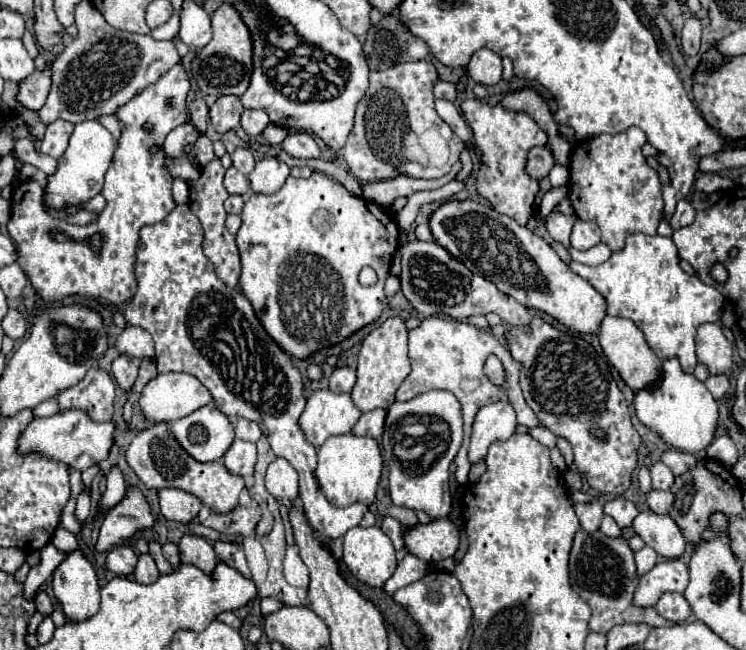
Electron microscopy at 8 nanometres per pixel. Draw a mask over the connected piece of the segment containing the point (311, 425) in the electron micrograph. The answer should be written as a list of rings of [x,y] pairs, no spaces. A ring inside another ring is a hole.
[[[317,390],[307,400],[299,418],[299,428],[303,430],[305,440],[319,448],[329,436],[349,434],[359,416],[361,412],[355,408],[349,394]]]

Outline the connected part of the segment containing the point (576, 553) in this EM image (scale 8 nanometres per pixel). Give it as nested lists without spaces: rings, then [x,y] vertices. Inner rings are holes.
[[[579,530],[573,540],[569,574],[573,590],[591,606],[593,616],[589,628],[593,632],[607,634],[617,624],[649,624],[653,628],[673,626],[671,620],[665,620],[655,612],[655,608],[637,608],[633,606],[633,592],[637,588],[637,572],[633,562],[633,552],[623,538],[609,538],[603,532],[583,532]]]

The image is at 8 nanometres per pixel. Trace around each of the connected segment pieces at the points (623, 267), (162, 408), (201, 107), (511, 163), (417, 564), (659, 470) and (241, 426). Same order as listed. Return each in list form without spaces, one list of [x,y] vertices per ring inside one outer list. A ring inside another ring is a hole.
[[[631,234],[625,248],[615,252],[607,262],[599,266],[569,262],[569,268],[605,298],[609,316],[631,318],[645,334],[649,348],[661,360],[679,356],[685,372],[695,370],[695,332],[705,322],[719,322],[723,296],[715,288],[703,284],[697,276],[681,270],[677,248],[671,238],[659,234]]]
[[[167,372],[167,374],[155,376],[151,382],[147,382],[147,386],[143,388],[141,398],[139,398],[143,416],[149,422],[165,422],[165,424],[199,410],[201,406],[205,406],[209,402],[211,402],[211,394],[207,392],[207,388],[203,388],[203,384],[199,384],[199,380],[195,376],[179,374],[179,372]]]
[[[197,98],[197,100],[193,100],[189,104],[189,118],[191,118],[191,122],[195,126],[199,126],[201,134],[205,134],[207,122],[209,122],[209,108],[207,108],[207,104],[205,104],[203,98]]]
[[[469,98],[461,104],[461,110],[463,110],[467,124],[473,130],[475,144],[483,152],[483,162],[481,162],[481,170],[477,176],[479,194],[483,198],[487,198],[497,212],[501,212],[501,214],[517,220],[521,226],[525,226],[527,220],[533,216],[533,200],[535,200],[539,186],[537,186],[535,178],[525,174],[523,166],[527,160],[527,152],[533,146],[547,144],[547,134],[535,124],[533,118],[529,118],[529,114],[509,112],[501,104],[489,106],[483,100]]]
[[[405,554],[403,560],[397,564],[395,574],[385,582],[383,590],[391,596],[395,590],[421,580],[425,574],[427,574],[427,562],[413,554]]]
[[[657,462],[651,466],[651,478],[653,478],[655,490],[667,490],[667,488],[671,488],[671,484],[675,480],[673,472],[663,462]]]
[[[241,418],[241,420],[237,422],[237,426],[235,426],[235,434],[237,434],[237,438],[241,438],[241,440],[257,442],[257,440],[261,438],[261,428],[259,428],[259,424],[255,424],[253,420]]]

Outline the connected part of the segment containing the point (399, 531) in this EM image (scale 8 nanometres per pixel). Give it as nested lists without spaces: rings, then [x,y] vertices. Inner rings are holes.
[[[385,516],[385,518],[383,518],[383,522],[381,522],[381,530],[383,530],[391,540],[393,540],[393,546],[395,546],[397,550],[401,550],[401,548],[405,546],[405,542],[403,542],[405,528],[403,528],[395,518]]]

